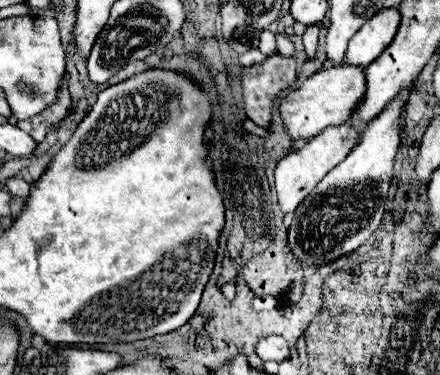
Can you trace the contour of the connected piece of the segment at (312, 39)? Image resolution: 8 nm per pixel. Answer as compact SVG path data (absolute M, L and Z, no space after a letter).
M306 27L306 33L304 33L302 41L304 41L304 49L306 49L308 57L316 57L316 51L318 51L318 27Z

